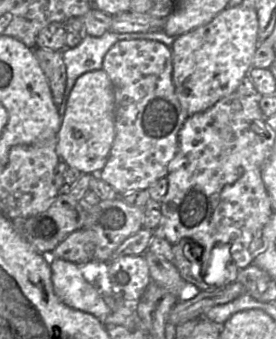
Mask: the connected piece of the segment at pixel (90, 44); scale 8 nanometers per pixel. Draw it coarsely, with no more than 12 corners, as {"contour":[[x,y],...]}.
{"contour":[[164,31],[85,35],[62,51],[67,83],[63,117],[77,79],[101,70],[107,52],[119,41],[147,39],[171,47],[176,37]]}

